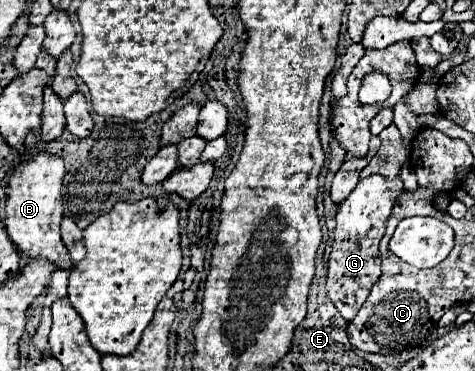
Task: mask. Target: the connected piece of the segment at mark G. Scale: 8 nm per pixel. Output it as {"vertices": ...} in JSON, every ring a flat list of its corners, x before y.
{"vertices":[[374,174,370,178,362,178,356,190,338,206,334,244,328,260,326,292,346,322,350,322,358,314,358,310,362,308,362,304,370,294,370,288,380,278,382,260,378,244,386,232,386,222,402,188,404,186,400,178,386,180,384,176]]}

